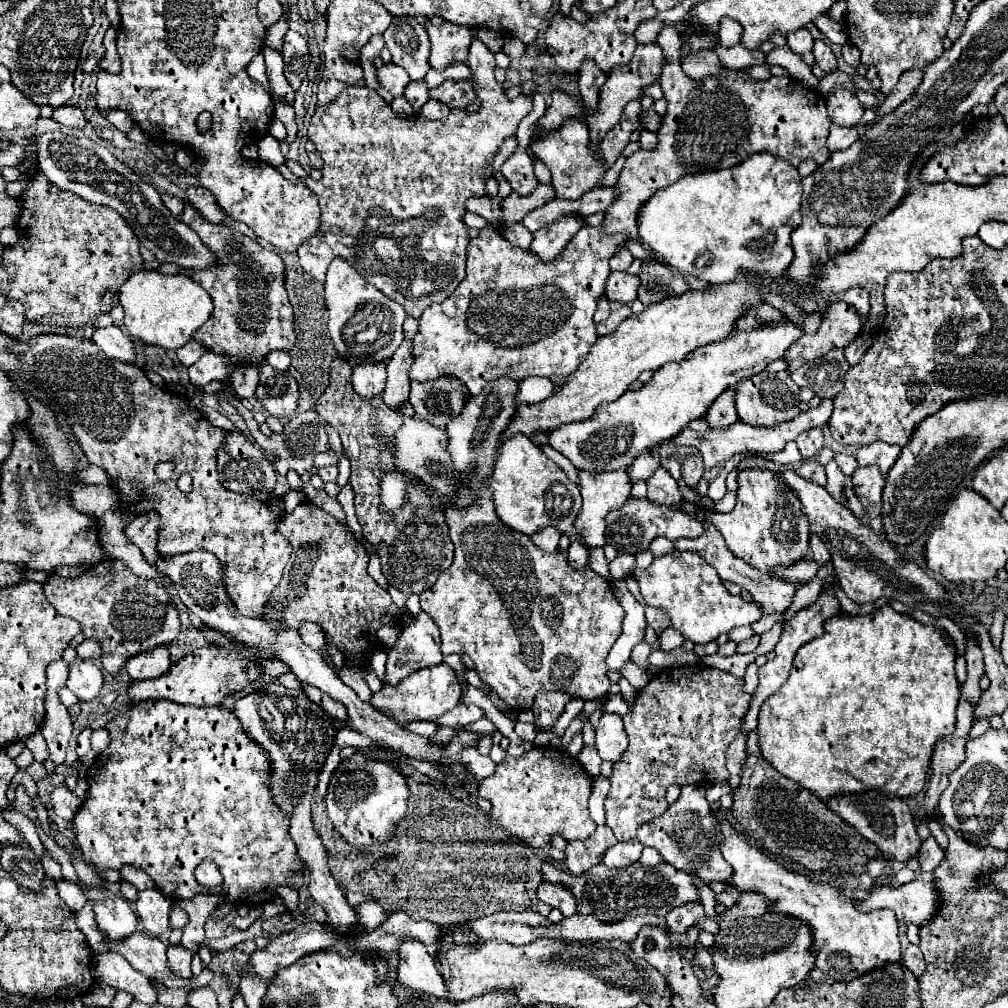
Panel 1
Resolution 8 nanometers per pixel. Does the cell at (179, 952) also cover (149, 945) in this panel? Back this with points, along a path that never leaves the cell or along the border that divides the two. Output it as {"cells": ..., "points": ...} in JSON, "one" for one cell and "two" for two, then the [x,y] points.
{"cells":"two","points":[[168,947],[167,956],[170,971],[175,976],[183,977],[184,979],[189,979]]}

